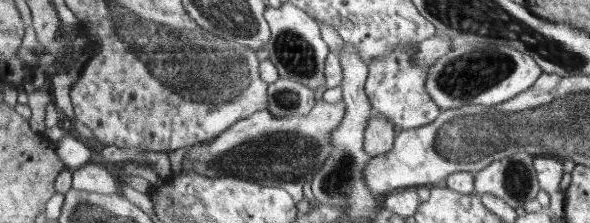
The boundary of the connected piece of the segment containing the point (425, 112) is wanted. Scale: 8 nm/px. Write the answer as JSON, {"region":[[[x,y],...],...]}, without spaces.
{"region":[[[410,43],[408,47],[396,47],[383,59],[373,60],[368,65],[369,76],[366,92],[370,97],[375,113],[386,115],[397,126],[404,130],[423,127],[433,123],[443,109],[426,90],[426,82],[431,75],[431,68],[421,68],[415,62],[414,55],[418,53],[419,43]]]}

